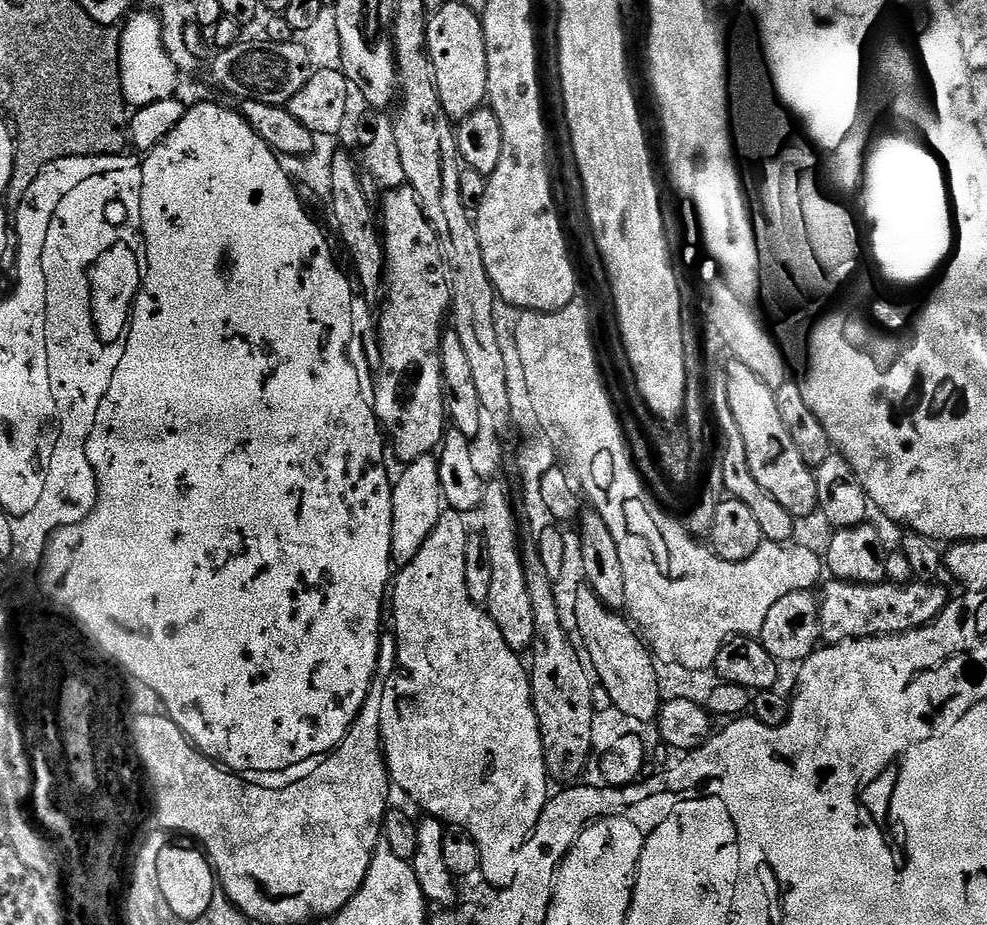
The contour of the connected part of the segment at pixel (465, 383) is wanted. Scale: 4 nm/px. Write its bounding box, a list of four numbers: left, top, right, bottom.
[437,329,485,511]

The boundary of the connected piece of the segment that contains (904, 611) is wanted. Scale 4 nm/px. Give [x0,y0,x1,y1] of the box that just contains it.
[819,578,950,644]

